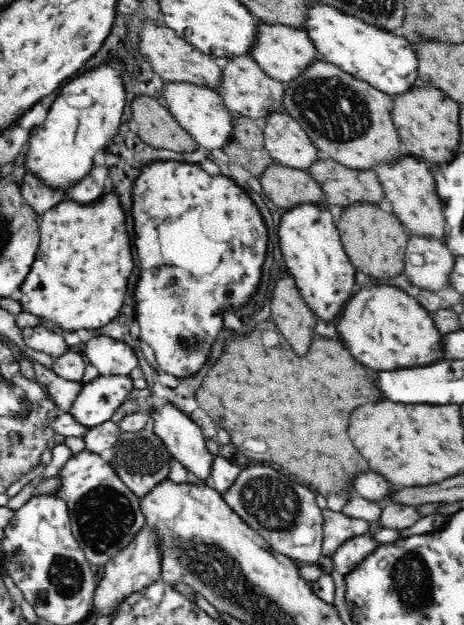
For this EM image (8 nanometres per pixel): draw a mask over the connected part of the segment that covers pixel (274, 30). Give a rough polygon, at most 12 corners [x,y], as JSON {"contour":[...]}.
{"contour":[[258,20],[248,55],[289,82],[319,56],[303,28]]}

